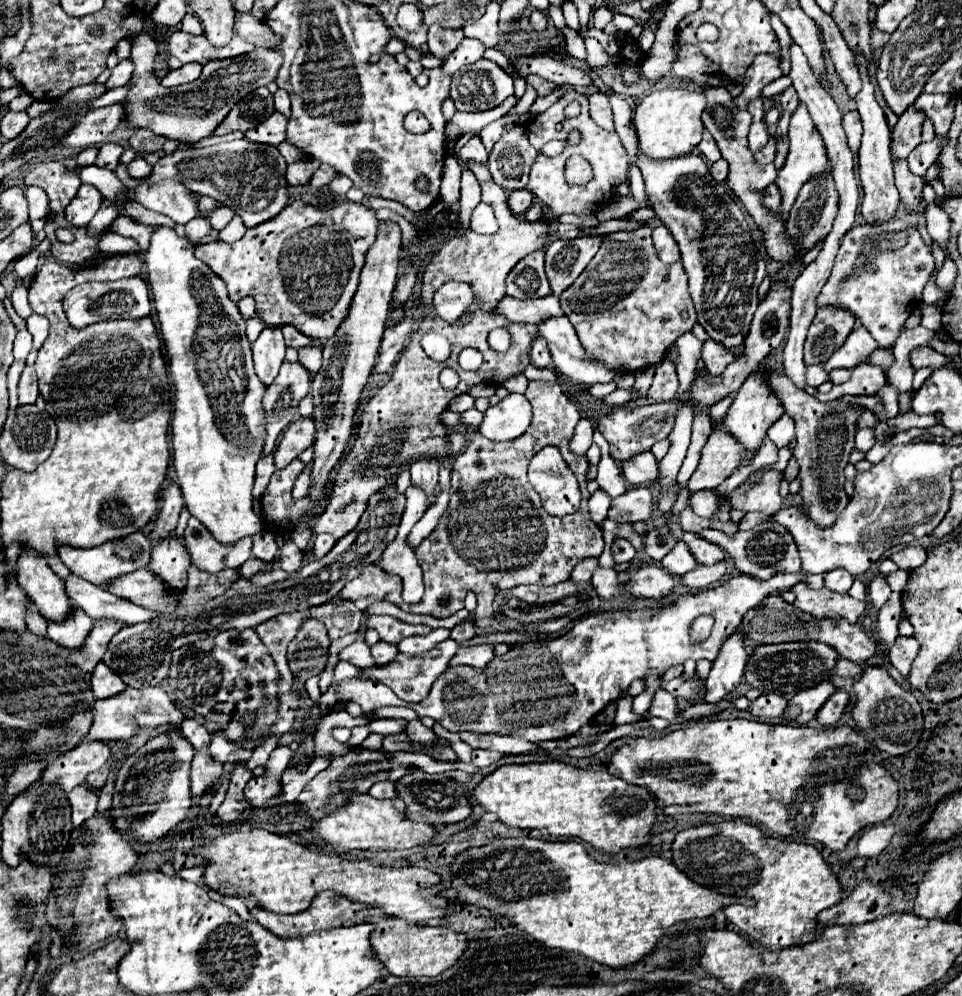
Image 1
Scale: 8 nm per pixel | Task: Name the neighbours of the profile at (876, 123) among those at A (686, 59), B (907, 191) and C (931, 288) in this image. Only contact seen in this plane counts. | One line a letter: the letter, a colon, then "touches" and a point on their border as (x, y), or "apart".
A: apart
B: touches (894, 180)
C: apart

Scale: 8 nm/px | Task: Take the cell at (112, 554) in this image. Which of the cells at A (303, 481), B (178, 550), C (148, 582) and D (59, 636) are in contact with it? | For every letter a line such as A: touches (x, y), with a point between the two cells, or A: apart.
A: apart
B: touches (150, 554)
C: touches (118, 576)
D: apart

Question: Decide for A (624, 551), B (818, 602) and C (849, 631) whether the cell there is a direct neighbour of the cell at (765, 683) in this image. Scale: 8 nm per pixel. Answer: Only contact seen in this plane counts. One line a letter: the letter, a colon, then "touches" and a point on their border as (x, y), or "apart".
A: apart
B: apart
C: touches (803, 641)

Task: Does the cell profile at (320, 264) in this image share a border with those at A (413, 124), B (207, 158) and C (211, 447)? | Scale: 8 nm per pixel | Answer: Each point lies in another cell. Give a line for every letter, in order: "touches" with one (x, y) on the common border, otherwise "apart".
A: apart
B: touches (270, 218)
C: touches (215, 274)

